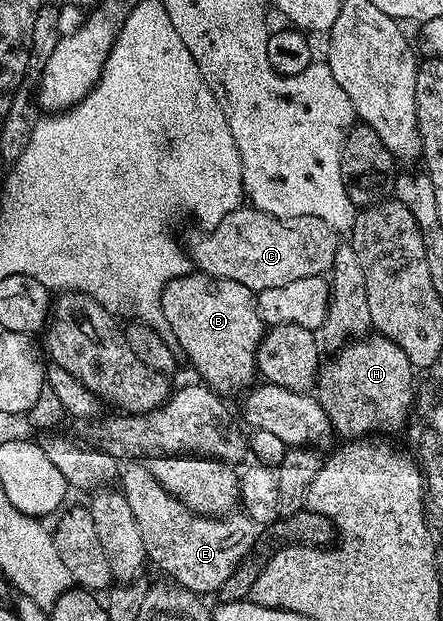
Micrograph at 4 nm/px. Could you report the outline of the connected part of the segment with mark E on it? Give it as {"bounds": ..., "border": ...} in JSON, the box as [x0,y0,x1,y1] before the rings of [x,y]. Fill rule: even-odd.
{"bounds":[120,462,260,594],"border":[[[130,462],[121,469],[120,490],[128,498],[128,506],[136,517],[136,526],[140,526],[140,538],[144,538],[144,550],[146,559],[151,565],[155,564],[162,572],[167,572],[173,583],[180,584],[189,592],[199,594],[217,593],[218,589],[228,582],[228,574],[240,566],[240,562],[252,550],[252,546],[258,541],[260,525],[251,516],[235,510],[225,516],[200,516],[197,512],[190,511],[188,506],[181,504],[175,496],[168,494],[156,482],[156,478],[149,467],[142,462]]]}

